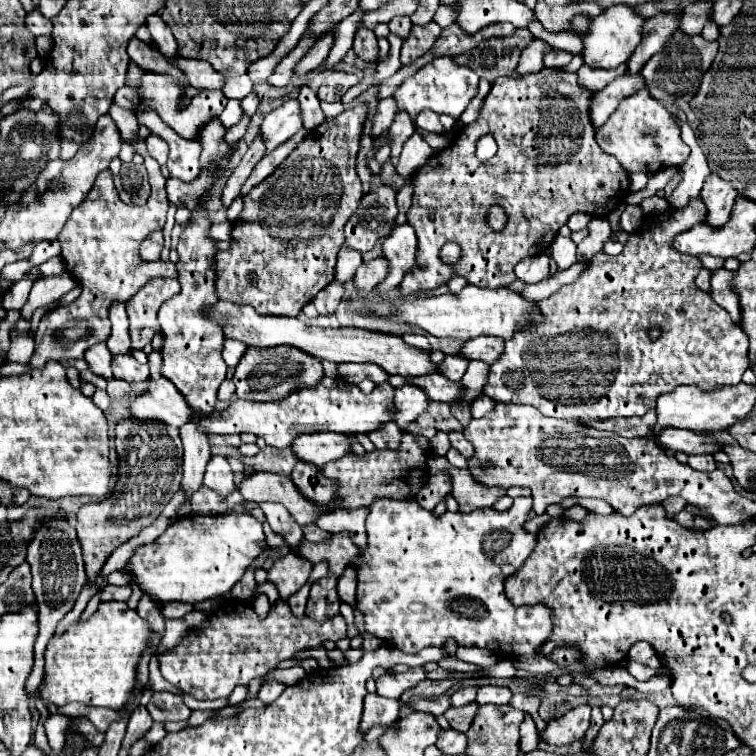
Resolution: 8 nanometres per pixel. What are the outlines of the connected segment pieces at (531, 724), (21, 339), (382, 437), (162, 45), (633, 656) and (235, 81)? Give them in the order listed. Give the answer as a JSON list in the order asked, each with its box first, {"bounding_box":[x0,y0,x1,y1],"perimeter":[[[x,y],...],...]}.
[{"bounding_box":[521,713,539,753],"perimeter":[[[525,713],[525,721],[521,723],[521,753],[529,753],[537,749],[537,745],[539,745],[539,733],[535,721],[529,713]]]},{"bounding_box":[7,329,33,363],"perimeter":[[[11,329],[11,349],[7,351],[7,359],[9,361],[17,361],[17,363],[27,363],[33,355],[33,337],[29,333],[17,333],[15,329]]]},{"bounding_box":[367,423,403,449],"perimeter":[[[385,423],[381,429],[367,433],[367,437],[373,441],[377,449],[399,449],[403,431],[397,427],[397,423]]]},{"bounding_box":[145,13,177,55],"perimeter":[[[153,13],[153,17],[149,17],[149,21],[145,25],[149,27],[151,37],[163,55],[177,55],[177,41],[159,13]]]},{"bounding_box":[627,641,661,667],"perimeter":[[[643,641],[635,643],[635,645],[629,649],[627,659],[629,659],[629,661],[637,661],[637,663],[647,665],[647,667],[659,667],[659,665],[661,665],[655,649],[653,649],[649,643],[643,643]]]},{"bounding_box":[223,75,253,99],"perimeter":[[[239,75],[239,77],[227,77],[225,79],[225,87],[223,87],[223,95],[229,99],[243,99],[251,93],[253,83],[247,75]]]}]

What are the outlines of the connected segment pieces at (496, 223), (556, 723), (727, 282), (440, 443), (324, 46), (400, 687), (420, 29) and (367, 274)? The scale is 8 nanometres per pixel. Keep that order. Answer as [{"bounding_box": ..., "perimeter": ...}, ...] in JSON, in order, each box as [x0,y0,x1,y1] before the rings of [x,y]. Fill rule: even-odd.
[{"bounding_box":[487,207,507,231],"perimeter":[[[493,207],[489,211],[489,215],[487,215],[487,221],[489,221],[489,225],[491,225],[493,231],[501,231],[503,225],[505,225],[505,221],[507,221],[507,217],[505,217],[505,213],[503,213],[501,207]]]},{"bounding_box":[541,705,589,745],"perimeter":[[[579,705],[567,711],[563,717],[557,717],[547,723],[547,729],[541,735],[541,739],[553,745],[567,745],[575,739],[581,739],[589,729],[589,713],[589,705]]]},{"bounding_box":[711,268,741,325],"perimeter":[[[725,268],[713,271],[711,297],[715,299],[717,305],[727,309],[727,313],[731,315],[735,325],[741,325],[741,305],[737,301],[737,293],[733,293],[734,274],[735,272],[727,271]]]},{"bounding_box":[430,431,451,456],"perimeter":[[[439,431],[433,438],[430,439],[432,449],[436,455],[445,456],[448,449],[451,447],[448,433]]]},{"bounding_box":[295,29,335,73],"perimeter":[[[335,29],[333,33],[327,33],[325,37],[321,37],[321,41],[317,41],[309,51],[307,55],[297,63],[295,67],[295,73],[307,73],[307,71],[313,71],[317,69],[329,55],[331,47],[333,47],[333,41],[335,41]]]},{"bounding_box":[377,667,427,699],"perimeter":[[[413,667],[405,673],[395,673],[395,671],[387,671],[377,679],[377,693],[381,693],[383,697],[391,697],[391,699],[399,699],[401,693],[413,685],[417,685],[419,681],[423,681],[427,677],[425,667]]]},{"bounding_box":[401,21,441,65],"perimeter":[[[435,21],[427,25],[413,25],[409,37],[403,41],[403,47],[401,47],[401,63],[409,65],[417,57],[427,53],[433,47],[439,33],[441,33],[441,27]]]},{"bounding_box":[353,259,387,295],"perimeter":[[[373,259],[369,263],[363,263],[361,269],[357,269],[357,275],[353,277],[357,291],[367,295],[377,283],[381,283],[387,275],[387,261],[385,259]]]}]

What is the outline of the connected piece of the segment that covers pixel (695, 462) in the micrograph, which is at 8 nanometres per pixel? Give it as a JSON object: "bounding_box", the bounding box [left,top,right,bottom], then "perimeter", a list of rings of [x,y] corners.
{"bounding_box":[687,453,715,471],"perimeter":[[[709,453],[707,455],[697,455],[697,457],[689,457],[687,463],[693,465],[693,469],[697,469],[697,471],[711,471],[711,469],[715,469],[715,461],[713,461],[713,457]]]}

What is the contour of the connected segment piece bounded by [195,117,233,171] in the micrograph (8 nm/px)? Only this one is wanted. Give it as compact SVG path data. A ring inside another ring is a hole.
M219 117L211 119L207 125L203 125L195 137L195 141L201 141L201 171L207 169L209 165L217 165L217 161L221 161L221 157L225 157L225 153L229 153L229 149L233 149L233 145L229 145L225 141L227 135L227 127L221 123Z

